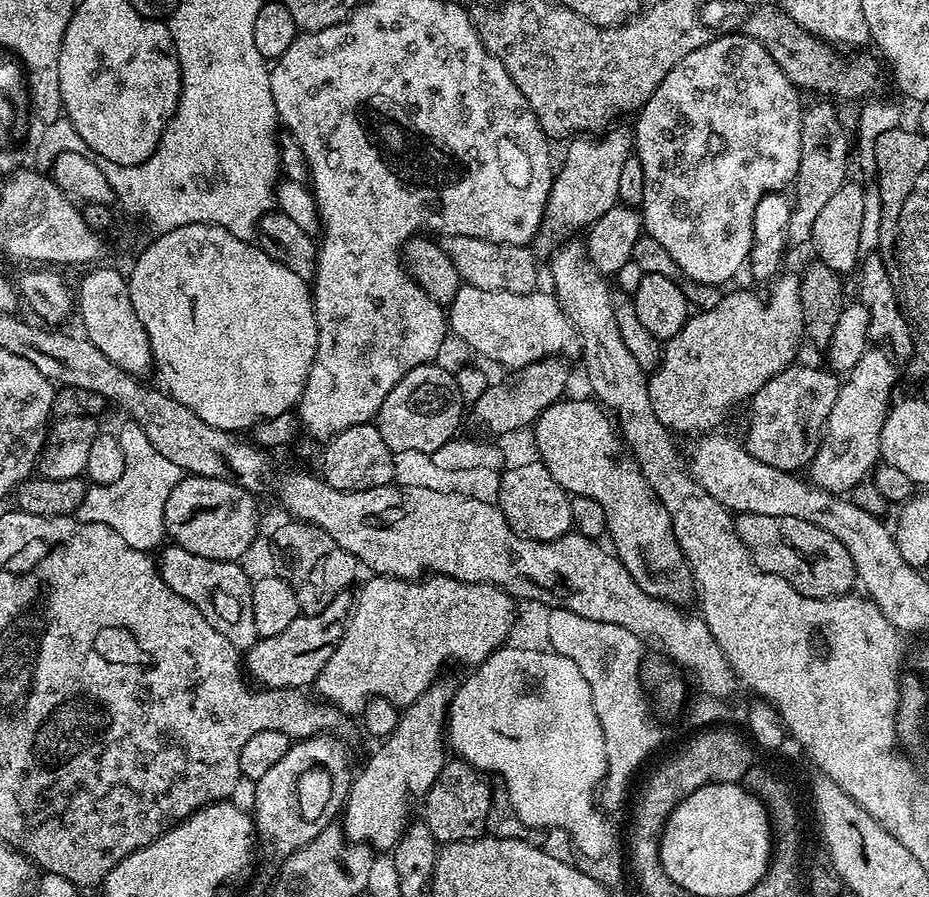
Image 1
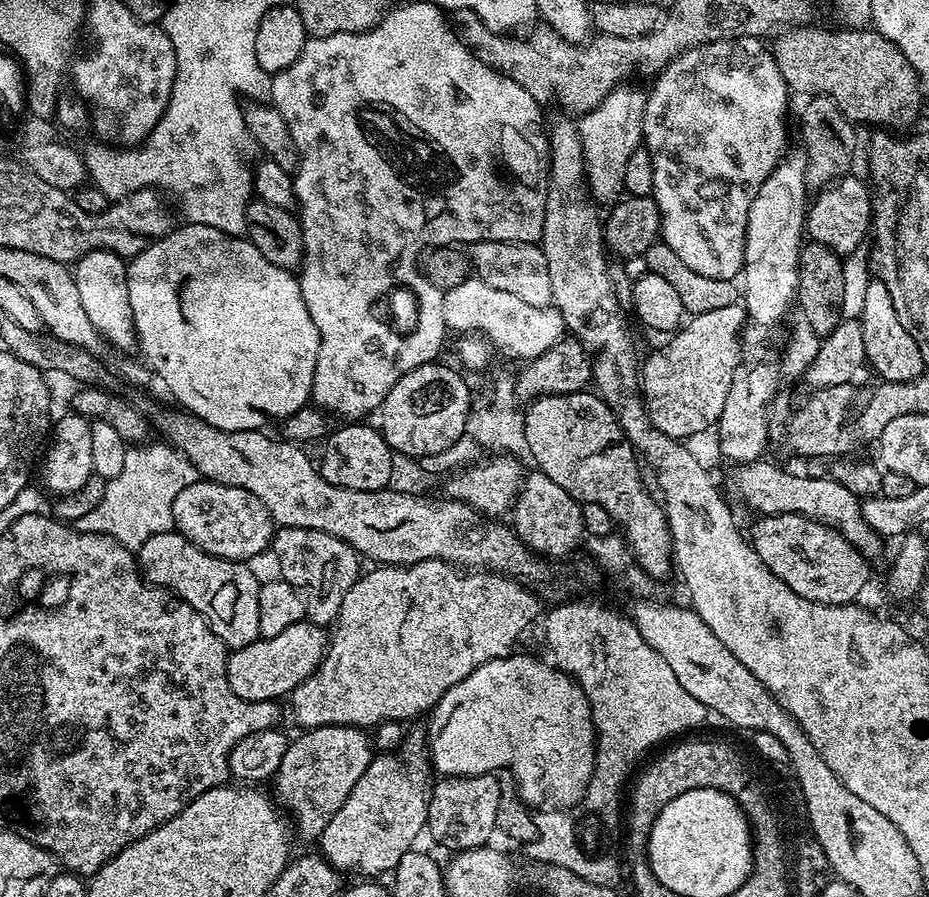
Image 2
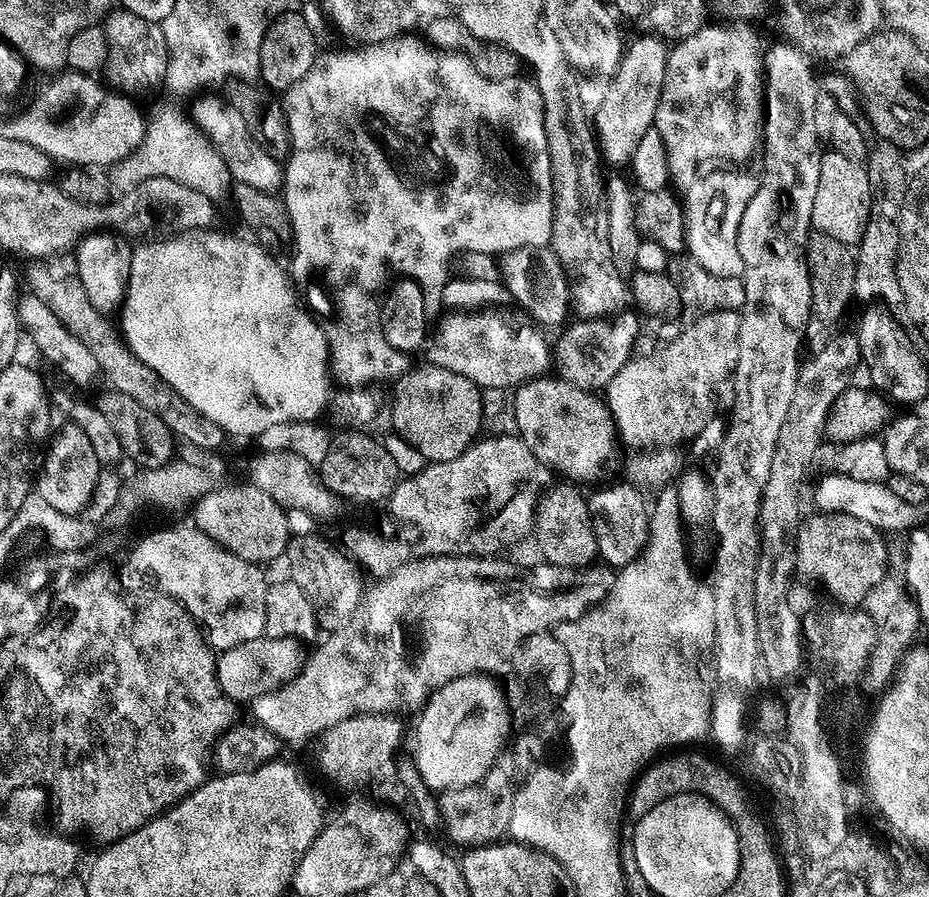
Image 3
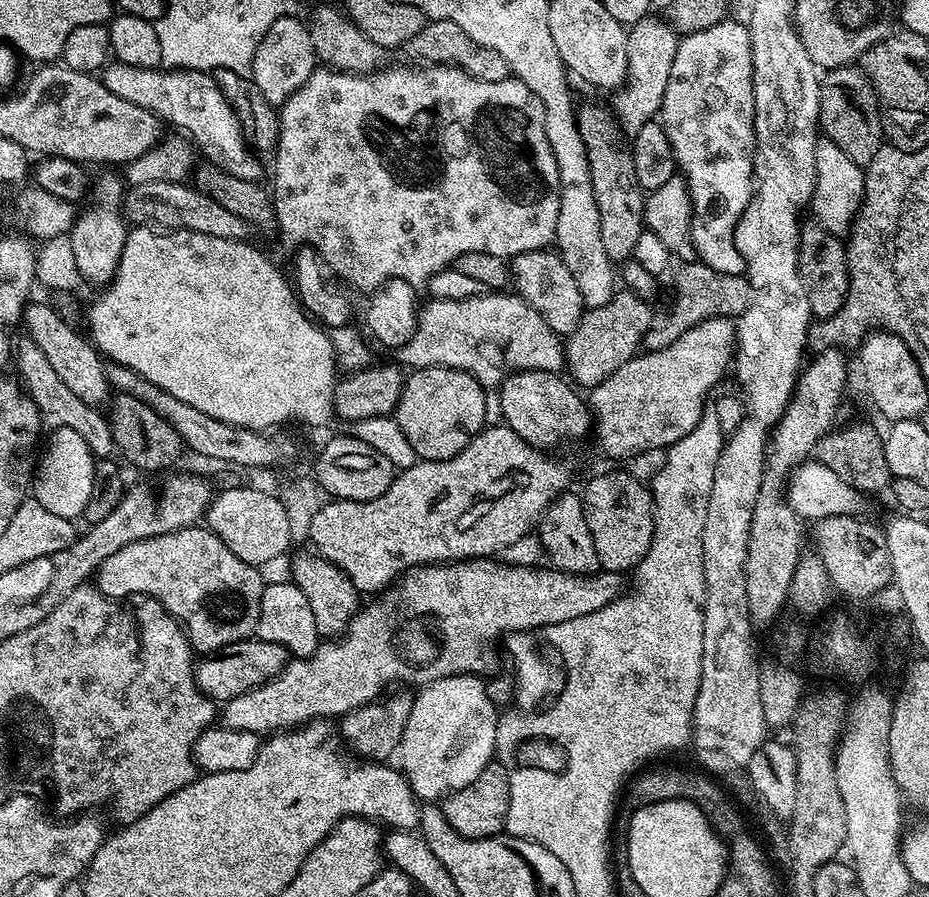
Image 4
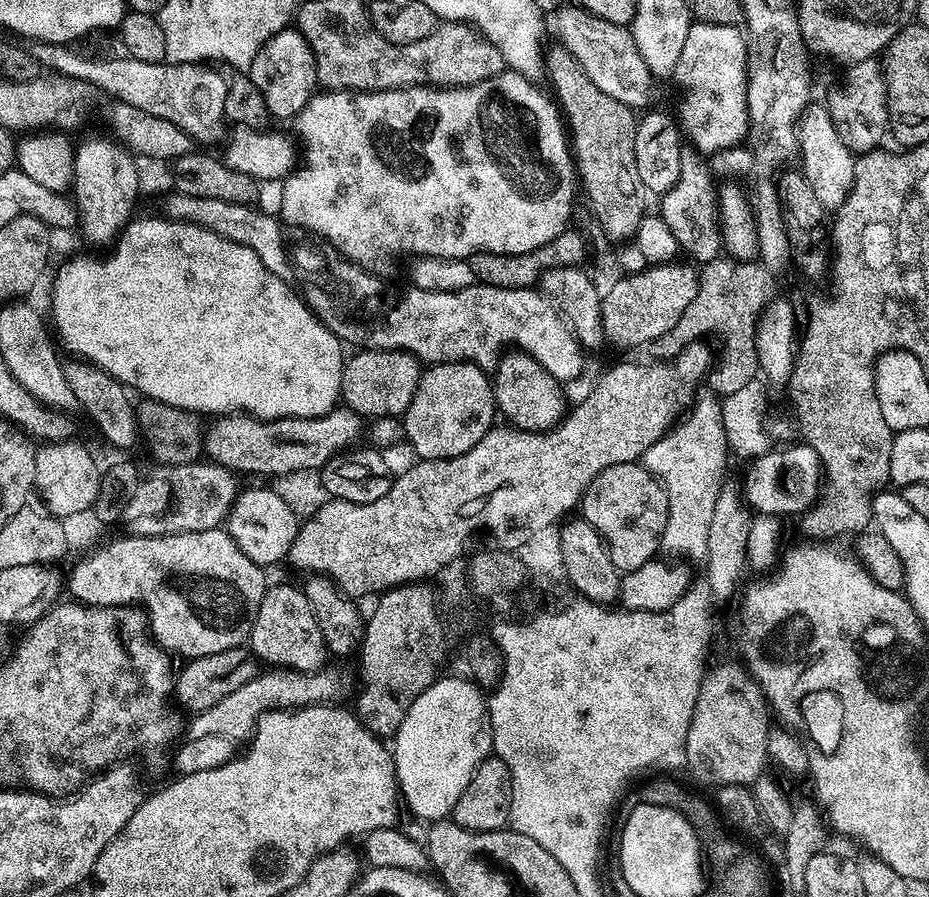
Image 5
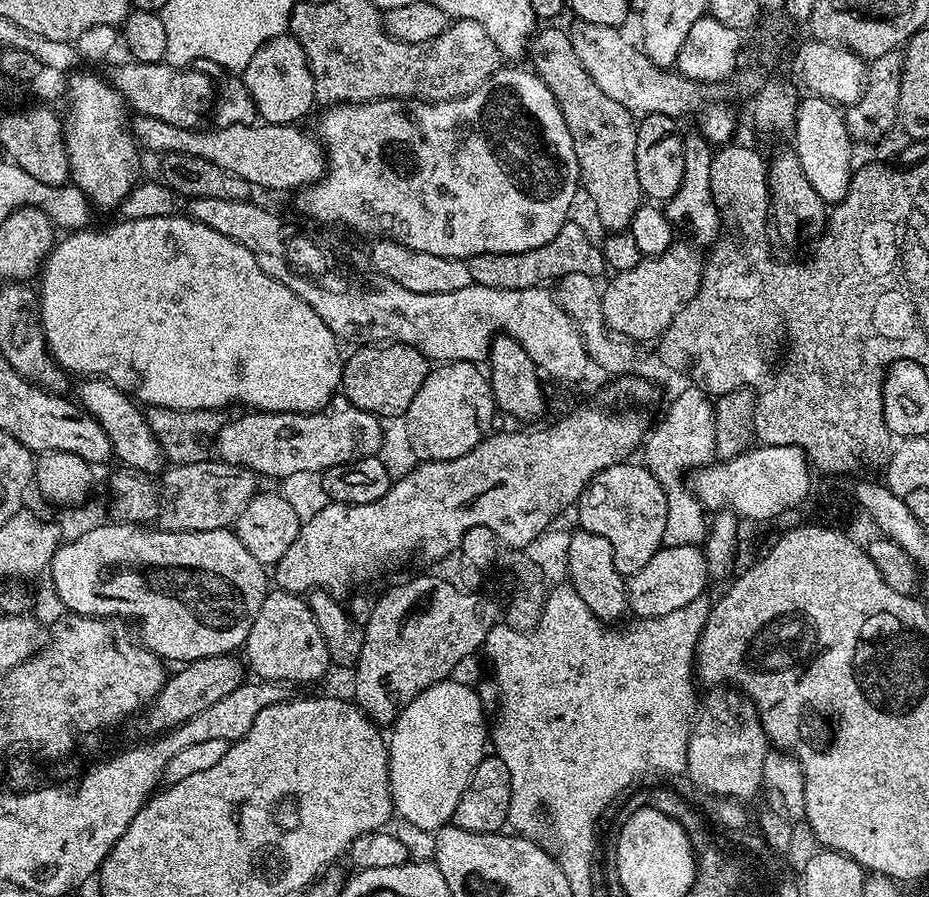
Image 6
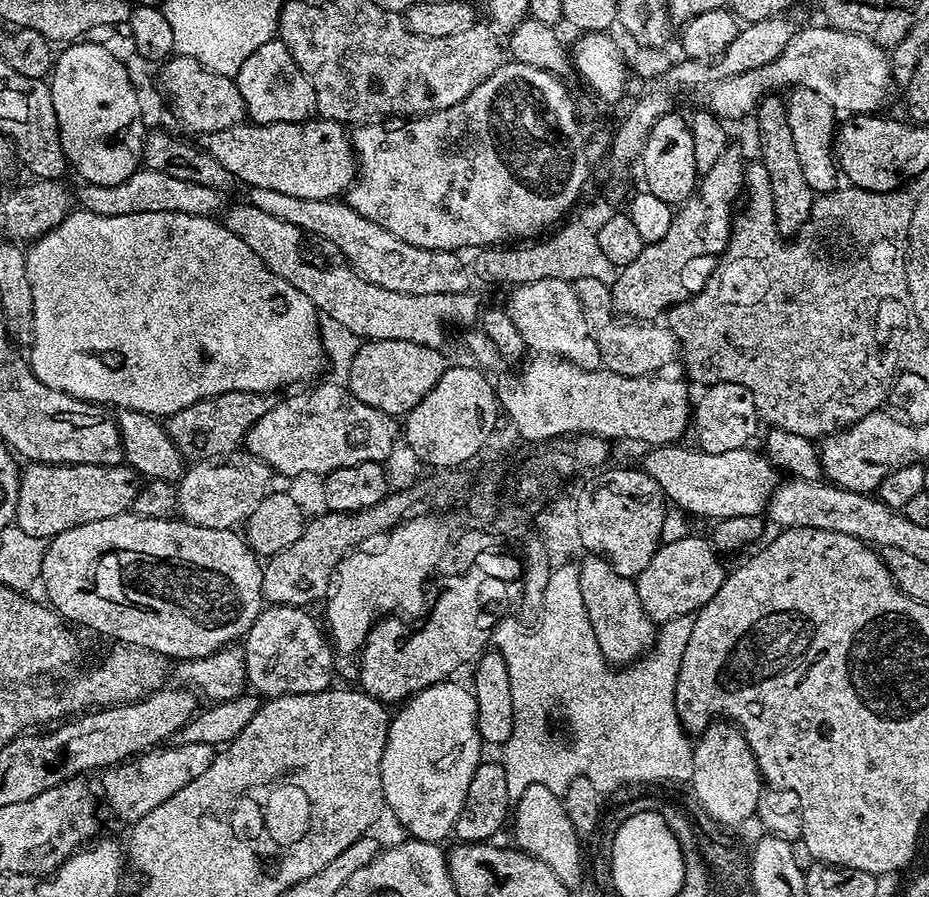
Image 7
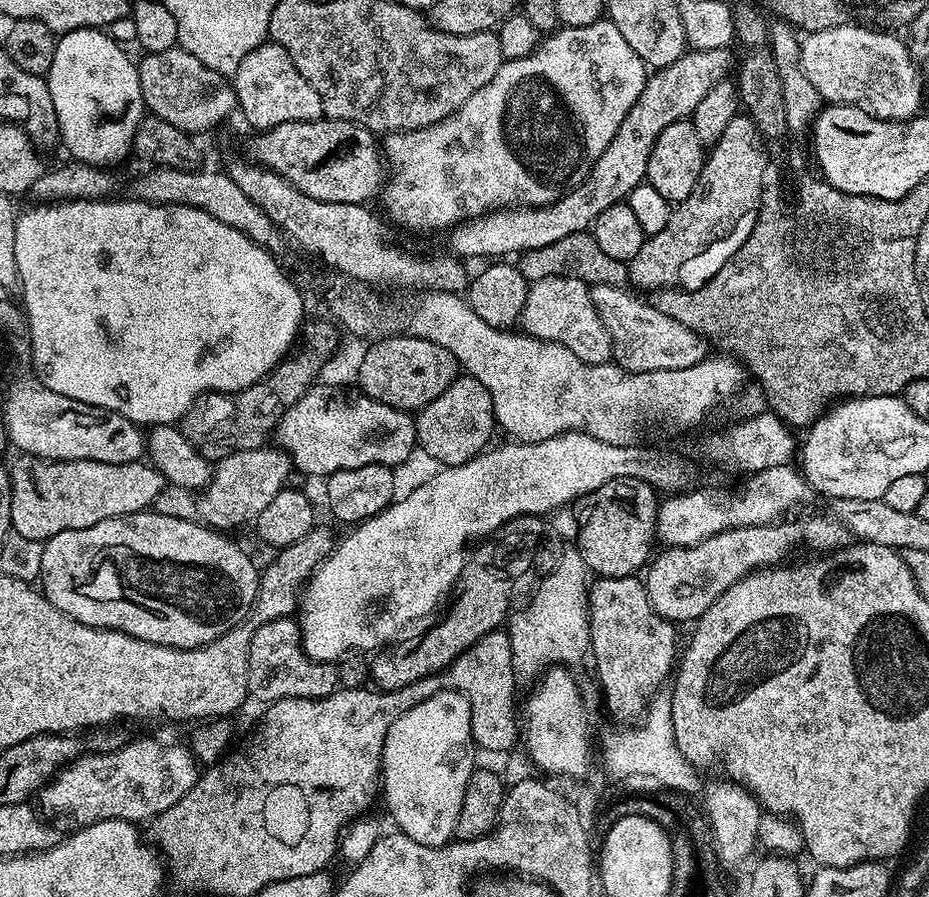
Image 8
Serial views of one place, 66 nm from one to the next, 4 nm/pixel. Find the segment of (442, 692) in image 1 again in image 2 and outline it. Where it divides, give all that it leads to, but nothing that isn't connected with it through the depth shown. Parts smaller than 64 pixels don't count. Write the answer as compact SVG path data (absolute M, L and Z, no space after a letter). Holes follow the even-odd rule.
M423 727L414 729L412 733L409 731L403 737L398 754L381 751L373 755L370 766L366 766L366 774L354 782L350 798L346 798L342 810L330 818L326 830L322 830L318 838L319 851L324 859L341 873L361 872L364 878L380 878L383 872L395 872L398 862L402 862L402 854L413 851L420 832L422 836L425 831L429 781L433 776L434 769L426 755Z

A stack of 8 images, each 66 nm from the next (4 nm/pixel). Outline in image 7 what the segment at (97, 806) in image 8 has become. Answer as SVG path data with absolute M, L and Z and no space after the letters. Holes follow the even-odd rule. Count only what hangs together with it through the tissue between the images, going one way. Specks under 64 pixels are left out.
M202 742L157 747L143 753L135 762L125 762L103 771L100 784L104 787L104 800L118 819L127 822L141 820L154 810L154 806L162 806L166 798L178 794L186 782L199 778L210 767L210 762L214 762L216 754L217 749L213 745Z

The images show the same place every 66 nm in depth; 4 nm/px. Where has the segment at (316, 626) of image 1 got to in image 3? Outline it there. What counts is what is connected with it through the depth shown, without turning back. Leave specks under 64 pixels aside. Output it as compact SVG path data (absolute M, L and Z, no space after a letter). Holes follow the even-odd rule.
M260 636L250 642L242 642L242 646L223 649L216 657L216 677L218 686L229 698L237 702L251 702L262 694L270 694L290 682L300 672L306 659L306 648L296 637L270 638Z

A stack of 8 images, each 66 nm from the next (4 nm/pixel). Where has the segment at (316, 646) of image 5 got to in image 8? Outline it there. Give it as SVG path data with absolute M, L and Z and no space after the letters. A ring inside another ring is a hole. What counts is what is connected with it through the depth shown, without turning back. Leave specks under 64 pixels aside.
M283 616L265 624L257 624L256 632L250 638L250 678L248 679L248 694L254 701L285 700L286 698L326 698L340 687L338 667L332 662L313 662L304 653L304 643L300 640L300 625L295 619Z

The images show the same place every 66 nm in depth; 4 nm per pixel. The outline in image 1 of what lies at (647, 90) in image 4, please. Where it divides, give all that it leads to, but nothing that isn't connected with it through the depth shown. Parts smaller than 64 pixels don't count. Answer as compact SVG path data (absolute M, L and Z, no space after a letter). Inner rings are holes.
M613 127L597 136L580 134L569 143L573 144L568 148L564 169L555 173L544 217L536 231L534 248L541 257L551 257L565 240L591 228L595 220L602 218L602 214L619 201L618 181L622 162L626 162L626 158L634 152L633 133L620 127Z

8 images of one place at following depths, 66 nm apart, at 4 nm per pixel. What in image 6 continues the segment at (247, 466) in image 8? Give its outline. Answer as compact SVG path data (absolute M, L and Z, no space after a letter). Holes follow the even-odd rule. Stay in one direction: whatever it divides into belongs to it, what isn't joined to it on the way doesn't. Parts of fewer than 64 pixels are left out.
M219 458L178 464L169 467L163 476L162 507L158 513L158 524L166 532L201 532L235 525L237 517L258 492L258 477L255 472L241 468L239 464L228 464Z

